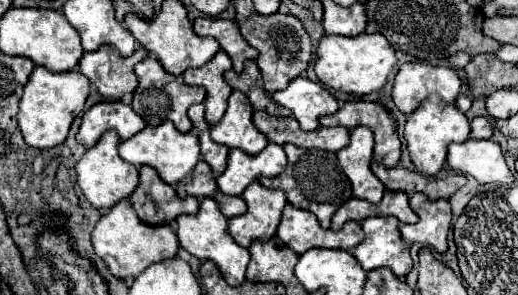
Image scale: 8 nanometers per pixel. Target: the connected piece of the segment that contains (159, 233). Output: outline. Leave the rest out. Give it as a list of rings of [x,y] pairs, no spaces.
[[[128,199],[116,203],[108,215],[100,217],[100,221],[96,223],[92,231],[92,245],[94,245],[96,255],[102,257],[106,265],[110,267],[110,271],[120,279],[138,277],[148,265],[176,257],[176,251],[180,247],[178,237],[170,225],[152,227],[152,225],[142,223]]]

